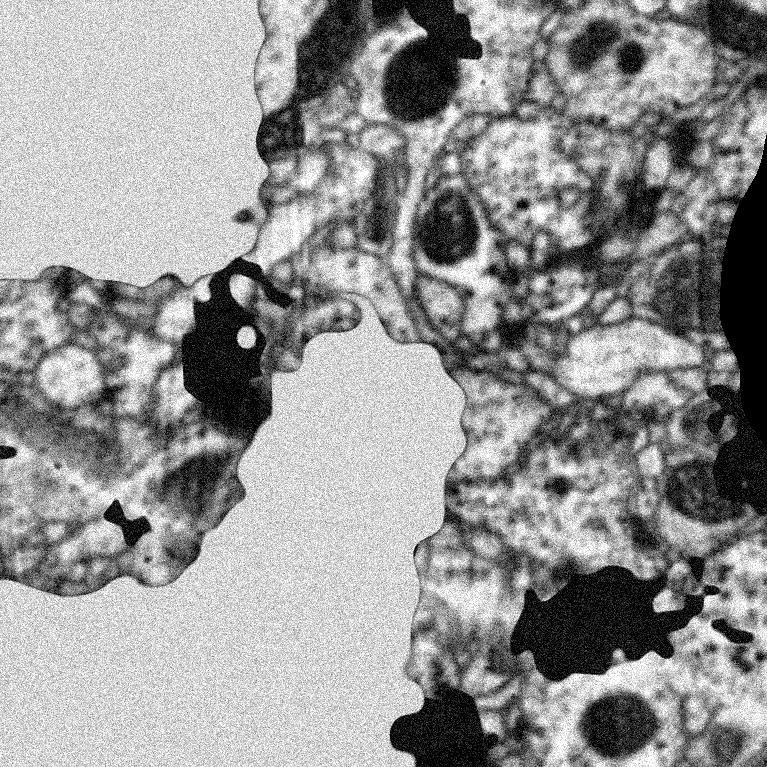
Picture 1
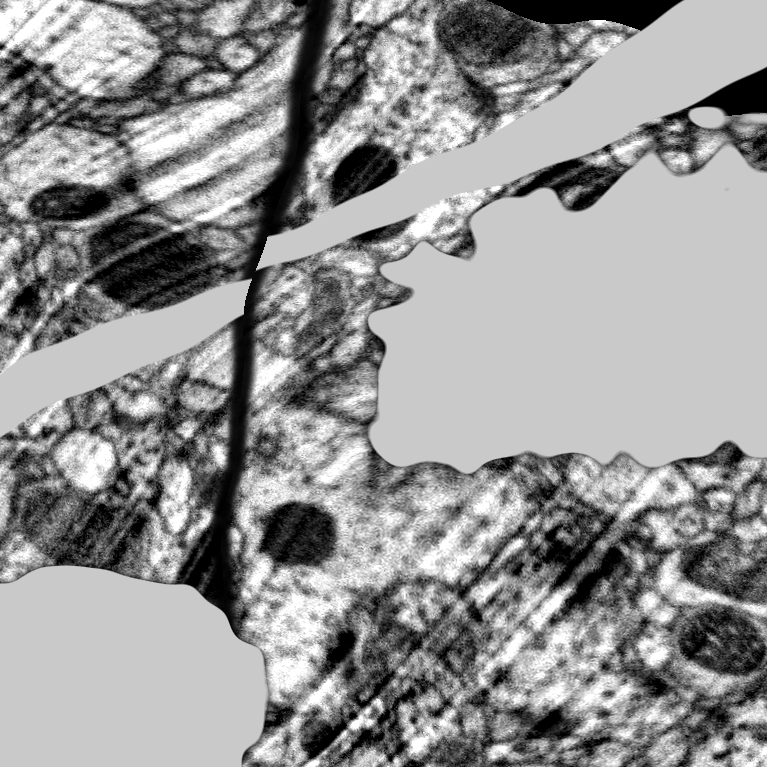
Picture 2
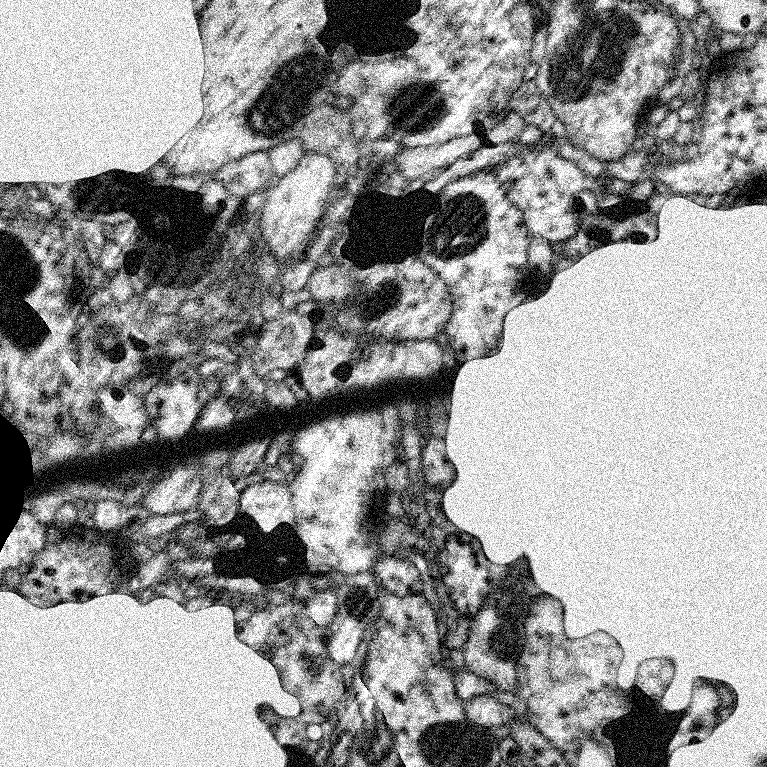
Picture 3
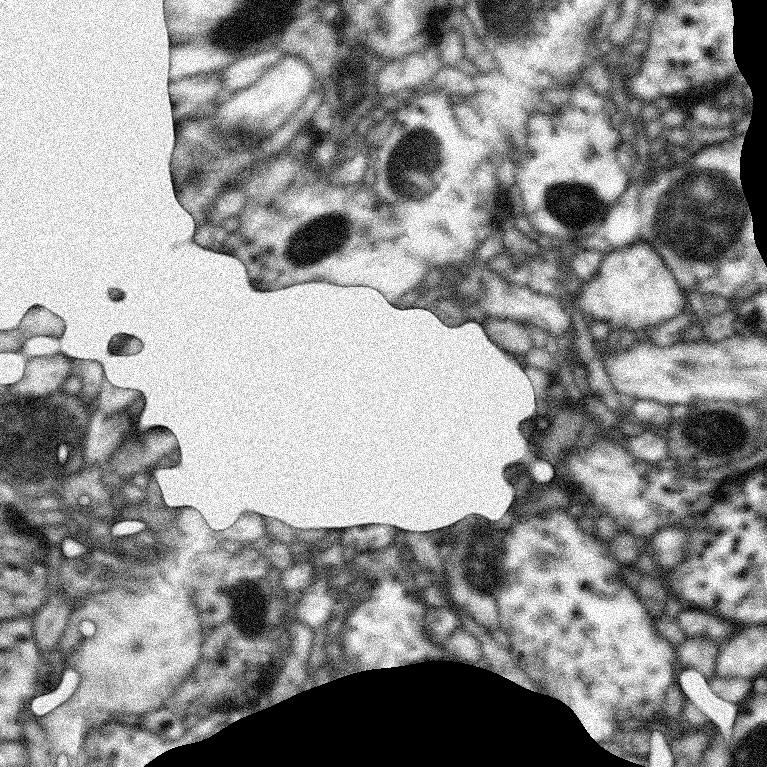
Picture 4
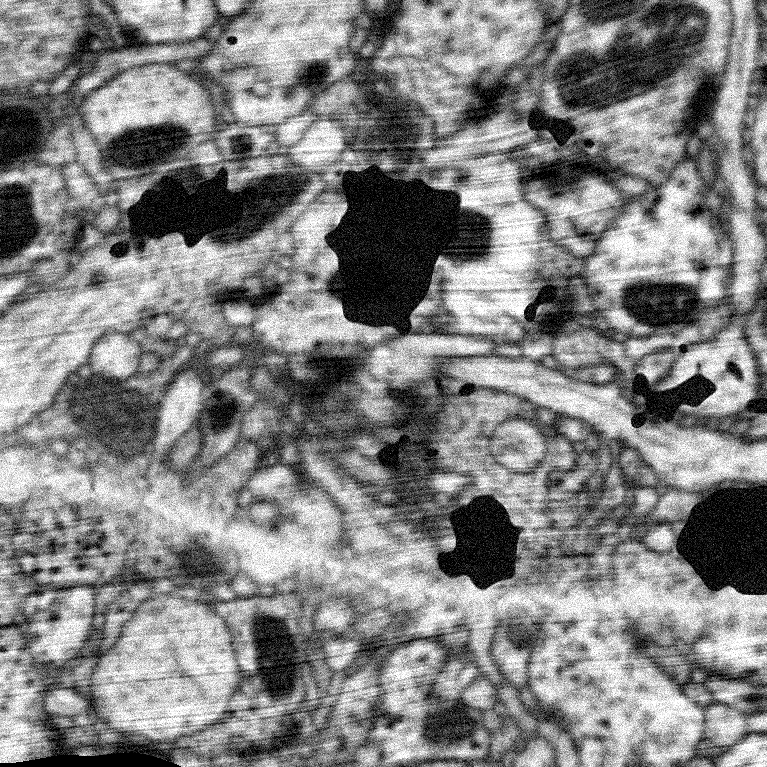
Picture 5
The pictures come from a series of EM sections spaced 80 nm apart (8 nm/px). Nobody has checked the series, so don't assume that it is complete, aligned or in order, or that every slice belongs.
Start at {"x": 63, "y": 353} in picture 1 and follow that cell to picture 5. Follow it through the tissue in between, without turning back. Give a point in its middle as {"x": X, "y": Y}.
{"x": 117, "y": 356}

